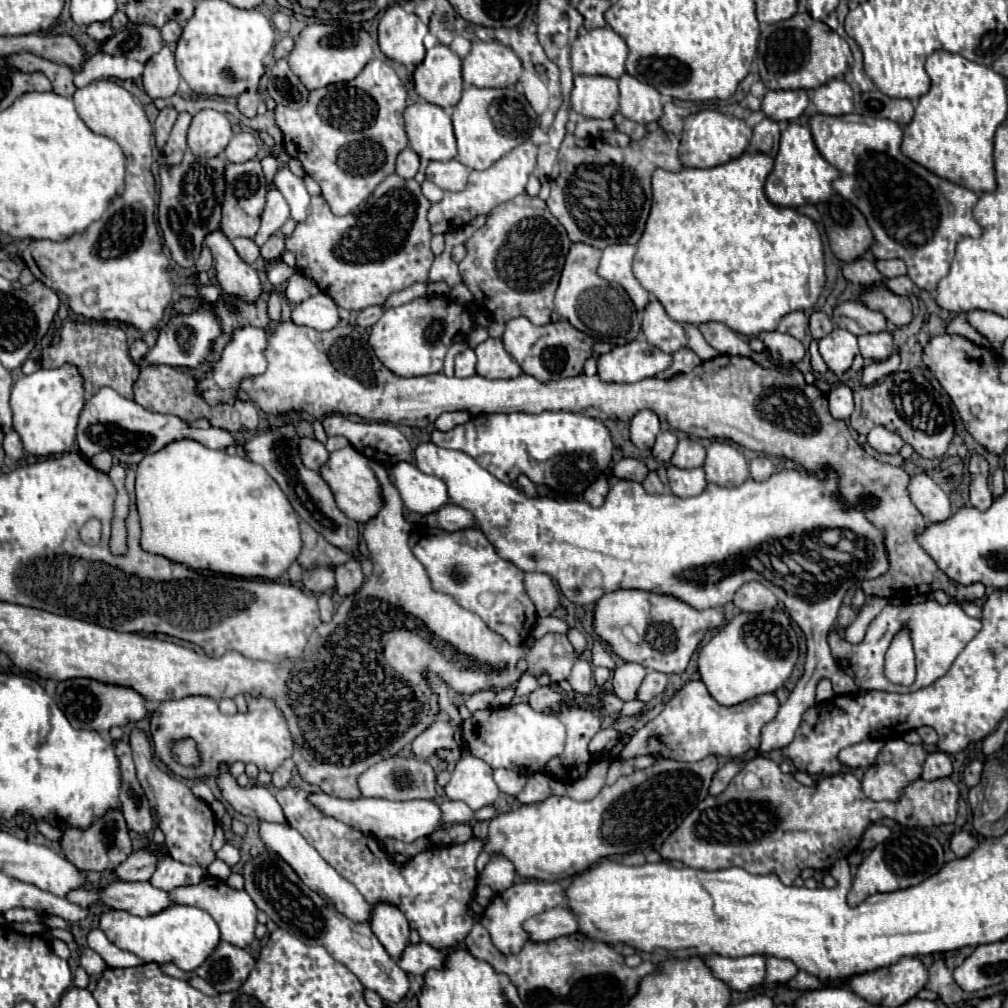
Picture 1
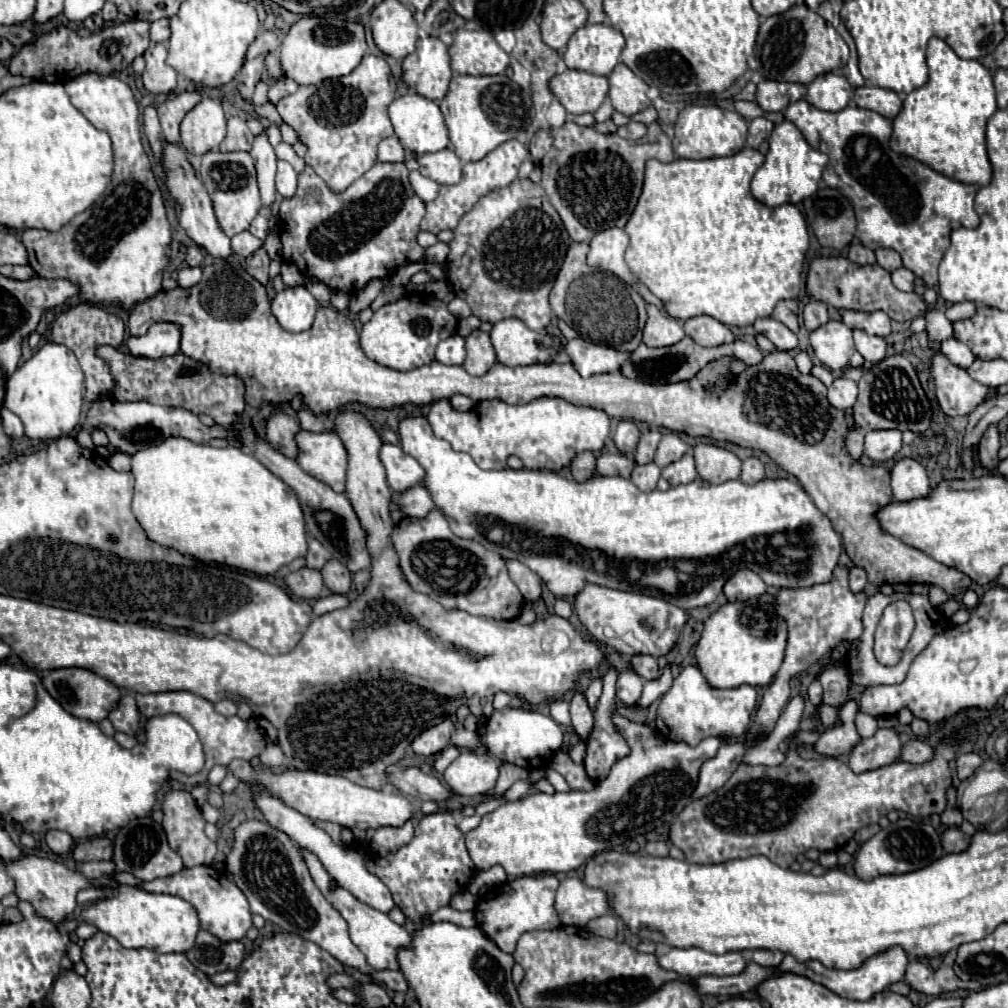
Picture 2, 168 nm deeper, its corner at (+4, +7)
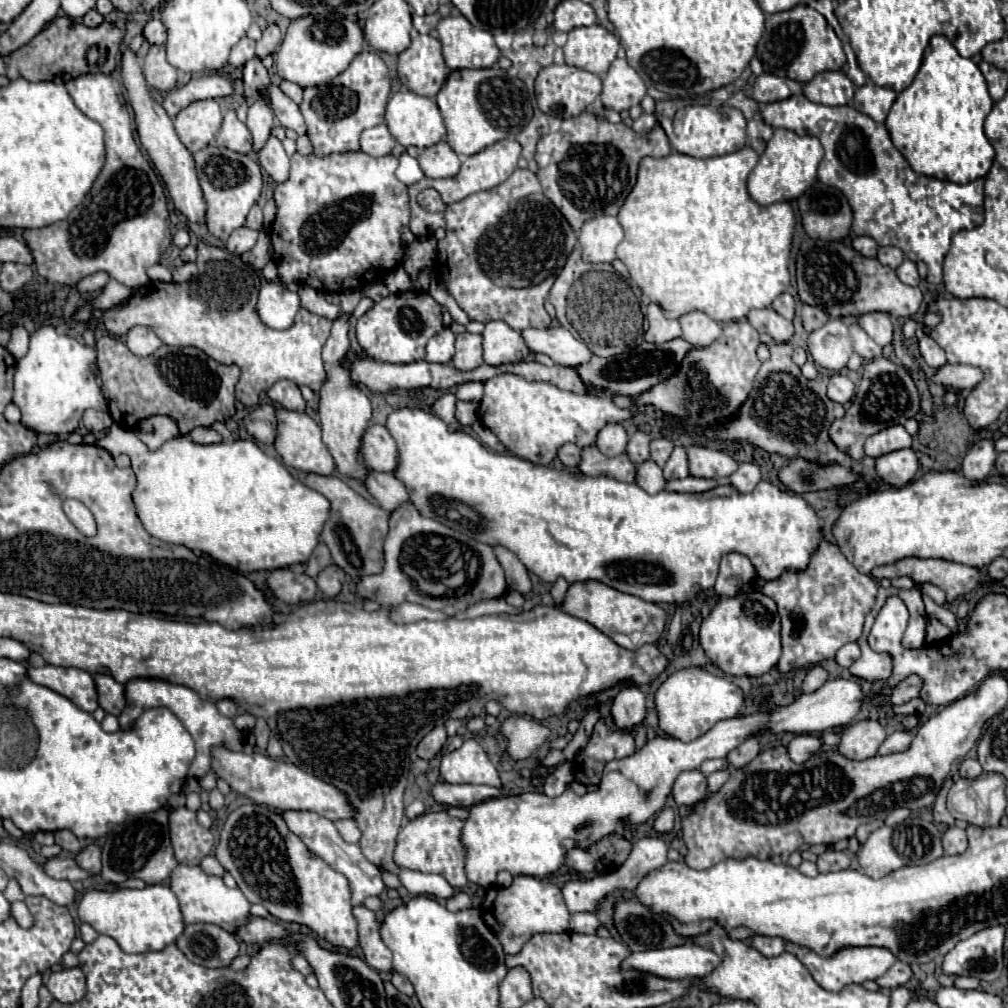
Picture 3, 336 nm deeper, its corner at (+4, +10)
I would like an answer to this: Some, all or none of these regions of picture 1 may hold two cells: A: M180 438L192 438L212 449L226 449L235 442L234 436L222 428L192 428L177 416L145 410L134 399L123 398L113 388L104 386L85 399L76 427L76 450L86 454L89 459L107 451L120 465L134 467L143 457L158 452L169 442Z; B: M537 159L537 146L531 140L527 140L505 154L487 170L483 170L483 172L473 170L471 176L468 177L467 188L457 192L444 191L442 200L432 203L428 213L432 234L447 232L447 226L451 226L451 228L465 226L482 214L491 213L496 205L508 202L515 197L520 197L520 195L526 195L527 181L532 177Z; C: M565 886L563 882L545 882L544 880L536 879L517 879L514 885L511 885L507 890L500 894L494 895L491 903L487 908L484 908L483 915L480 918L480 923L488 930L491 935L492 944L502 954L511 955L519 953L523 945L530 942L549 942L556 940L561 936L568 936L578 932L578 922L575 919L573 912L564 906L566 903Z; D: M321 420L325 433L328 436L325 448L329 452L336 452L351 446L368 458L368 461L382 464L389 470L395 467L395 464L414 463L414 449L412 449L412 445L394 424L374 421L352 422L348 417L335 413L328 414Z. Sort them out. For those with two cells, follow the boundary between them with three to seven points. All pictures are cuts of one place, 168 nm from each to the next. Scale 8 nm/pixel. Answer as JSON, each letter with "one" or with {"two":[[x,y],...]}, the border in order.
{"A":"one","B":"one","C":{"two":[[563,905],[556,905],[529,917],[521,925],[528,935],[528,940]]},"D":{"two":[[328,437],[331,435],[342,435],[350,445]]}}

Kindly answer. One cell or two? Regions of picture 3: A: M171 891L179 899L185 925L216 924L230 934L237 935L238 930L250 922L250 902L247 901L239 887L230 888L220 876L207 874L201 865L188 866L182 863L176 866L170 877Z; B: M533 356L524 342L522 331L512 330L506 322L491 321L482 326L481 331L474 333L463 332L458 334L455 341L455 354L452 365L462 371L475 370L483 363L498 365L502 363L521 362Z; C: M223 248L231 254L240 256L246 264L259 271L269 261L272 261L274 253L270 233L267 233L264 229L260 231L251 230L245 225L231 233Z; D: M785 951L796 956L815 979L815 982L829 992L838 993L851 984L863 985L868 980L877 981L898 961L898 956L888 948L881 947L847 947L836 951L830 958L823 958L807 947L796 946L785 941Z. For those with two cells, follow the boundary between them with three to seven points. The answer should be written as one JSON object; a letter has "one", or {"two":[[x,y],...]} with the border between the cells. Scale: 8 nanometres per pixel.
{"A":"one","B":{"two":[[481,331],[482,358],[484,362]]},"C":{"two":[[260,231],[254,246],[239,255]]},"D":"one"}

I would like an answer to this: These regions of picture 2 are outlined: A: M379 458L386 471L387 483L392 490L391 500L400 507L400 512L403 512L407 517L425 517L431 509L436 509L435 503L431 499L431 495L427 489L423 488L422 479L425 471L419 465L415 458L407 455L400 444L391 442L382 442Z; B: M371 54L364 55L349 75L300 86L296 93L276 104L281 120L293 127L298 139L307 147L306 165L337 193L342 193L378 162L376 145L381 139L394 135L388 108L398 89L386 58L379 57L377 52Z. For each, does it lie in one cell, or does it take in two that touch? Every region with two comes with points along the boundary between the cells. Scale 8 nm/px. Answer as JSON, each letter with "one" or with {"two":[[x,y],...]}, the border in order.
{"A":{"two":[[421,484],[412,484],[407,488],[392,492]]},"B":"one"}

